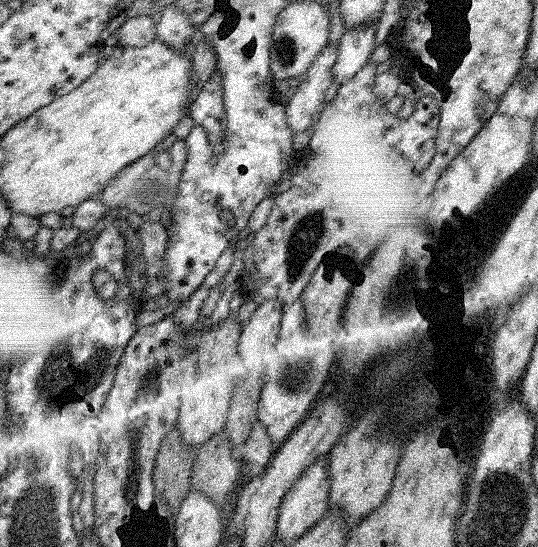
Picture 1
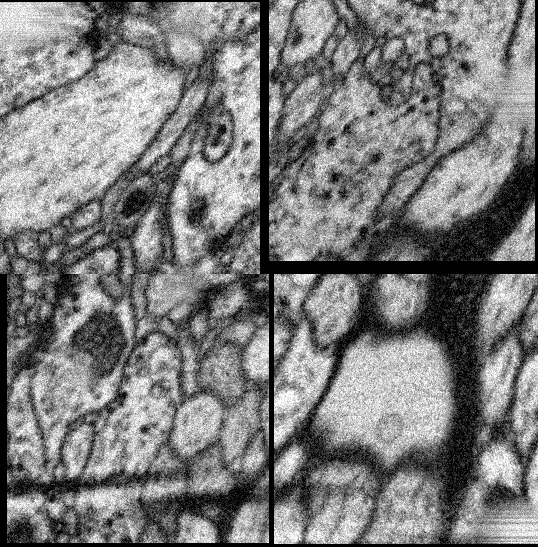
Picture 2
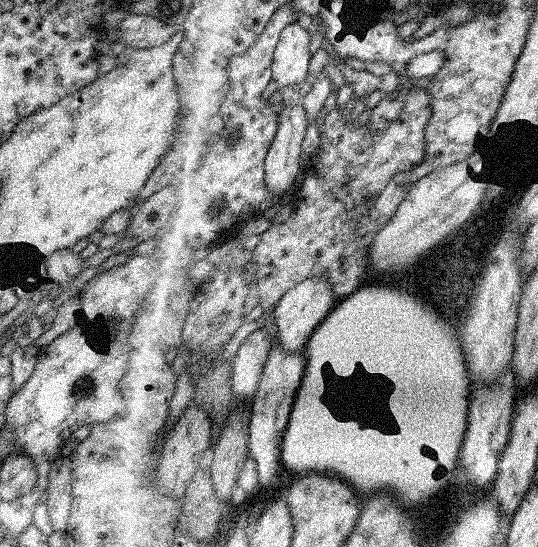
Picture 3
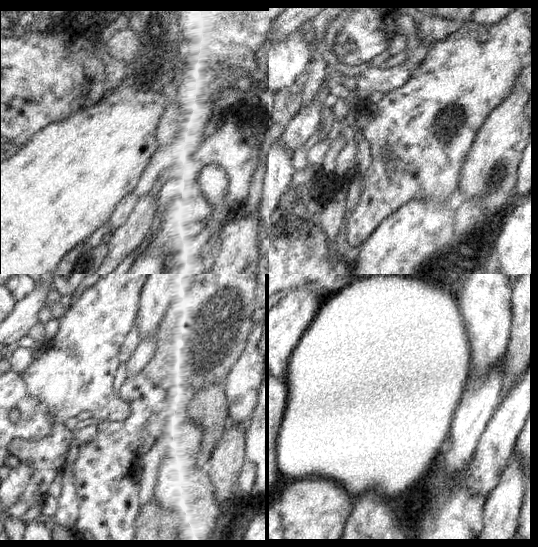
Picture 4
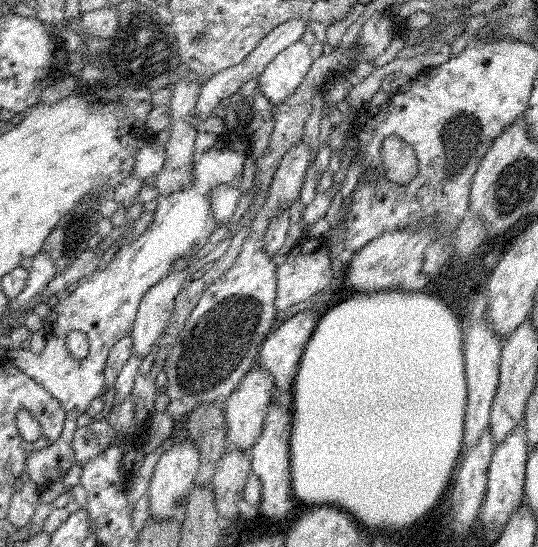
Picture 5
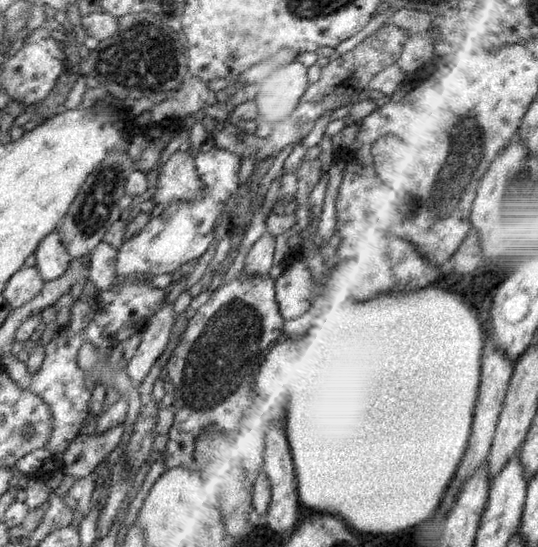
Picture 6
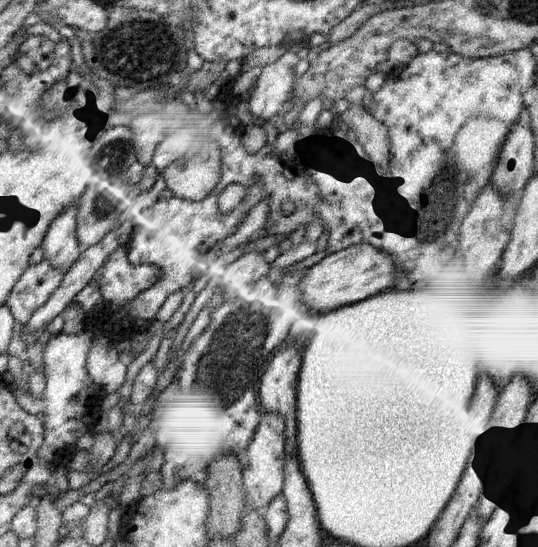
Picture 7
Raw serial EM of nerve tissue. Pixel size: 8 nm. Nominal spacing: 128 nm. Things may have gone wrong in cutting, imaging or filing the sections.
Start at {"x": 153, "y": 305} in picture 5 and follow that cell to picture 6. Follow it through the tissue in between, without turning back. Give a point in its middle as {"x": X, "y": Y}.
{"x": 156, "y": 335}

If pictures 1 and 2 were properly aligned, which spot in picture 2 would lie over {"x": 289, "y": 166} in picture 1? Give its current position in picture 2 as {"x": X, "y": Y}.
{"x": 285, "y": 148}

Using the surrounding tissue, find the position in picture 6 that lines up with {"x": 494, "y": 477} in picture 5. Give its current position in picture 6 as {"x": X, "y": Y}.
{"x": 495, "y": 480}

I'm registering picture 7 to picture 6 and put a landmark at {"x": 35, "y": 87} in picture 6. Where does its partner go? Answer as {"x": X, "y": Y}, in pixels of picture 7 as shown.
{"x": 28, "y": 76}

